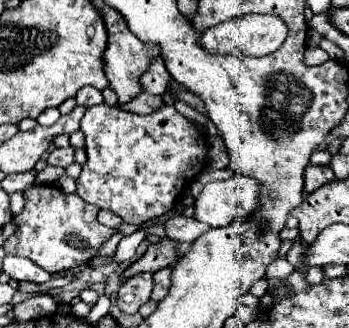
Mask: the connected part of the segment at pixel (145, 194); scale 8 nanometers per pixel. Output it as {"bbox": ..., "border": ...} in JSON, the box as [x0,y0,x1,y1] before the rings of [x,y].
{"bbox":[77,105,207,225],"border":[[[99,105],[81,119],[87,163],[77,179],[77,193],[99,209],[117,213],[129,225],[141,225],[175,207],[187,183],[207,165],[207,141],[173,105],[151,115],[135,115],[117,105]]]}

